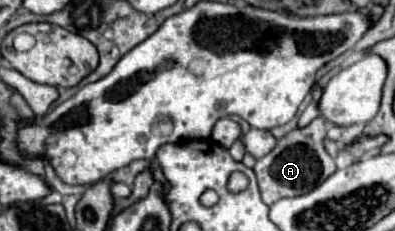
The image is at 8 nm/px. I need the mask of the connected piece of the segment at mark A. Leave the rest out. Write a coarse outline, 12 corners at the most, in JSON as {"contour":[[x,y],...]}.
{"contour":[[325,120],[291,130],[257,160],[265,204],[335,172]]}

